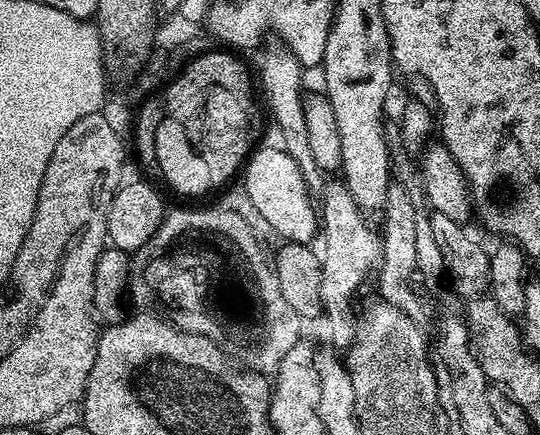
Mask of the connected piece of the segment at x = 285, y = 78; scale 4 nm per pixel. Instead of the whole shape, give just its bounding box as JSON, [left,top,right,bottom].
[260,42,326,193]

